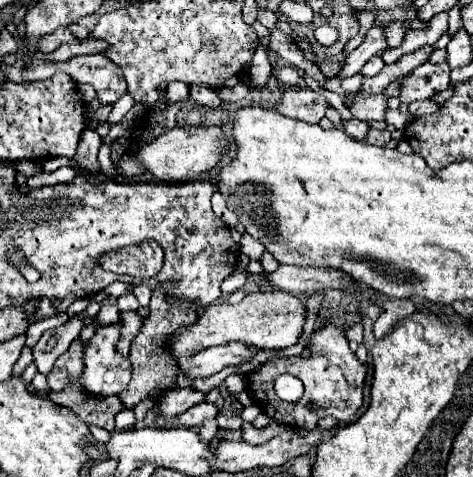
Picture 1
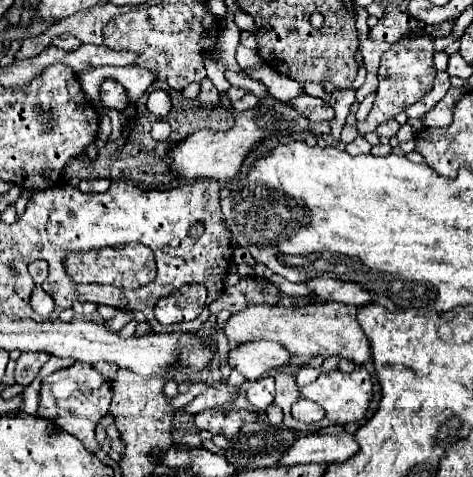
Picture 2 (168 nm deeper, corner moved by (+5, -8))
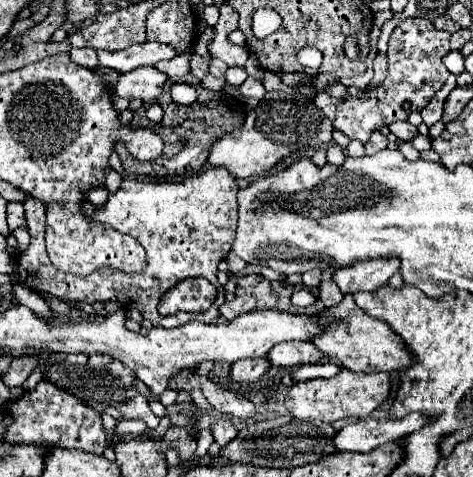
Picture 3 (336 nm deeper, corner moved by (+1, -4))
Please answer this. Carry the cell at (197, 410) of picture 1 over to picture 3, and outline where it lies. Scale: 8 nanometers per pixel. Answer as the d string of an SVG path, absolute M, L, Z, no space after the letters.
M221 418L217 420L217 424L213 426L213 436L215 436L215 442L223 448L227 446L235 436L237 436L237 430L231 426L231 420L229 418Z

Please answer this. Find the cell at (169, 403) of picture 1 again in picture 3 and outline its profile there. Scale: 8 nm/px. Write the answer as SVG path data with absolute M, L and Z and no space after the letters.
M251 358L251 360L239 360L231 368L231 382L245 388L253 382L257 382L267 370L271 370L271 362L263 358Z

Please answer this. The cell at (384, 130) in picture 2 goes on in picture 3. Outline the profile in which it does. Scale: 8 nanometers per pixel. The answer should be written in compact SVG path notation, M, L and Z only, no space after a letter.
M393 122L389 130L399 138L399 140L411 140L417 134L417 128L411 126L409 122Z

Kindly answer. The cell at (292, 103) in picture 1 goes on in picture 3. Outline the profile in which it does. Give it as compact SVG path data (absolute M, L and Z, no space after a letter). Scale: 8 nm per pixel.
M405 18L401 20L391 38L389 38L389 74L385 80L371 92L363 92L363 96L333 98L329 94L317 94L313 102L327 114L333 126L349 136L351 140L361 140L363 144L369 136L381 126L389 126L397 120L407 120L411 112L419 112L425 108L427 100L445 84L449 70L443 66L443 56L451 52L449 46L451 34L433 26L433 22L423 18Z

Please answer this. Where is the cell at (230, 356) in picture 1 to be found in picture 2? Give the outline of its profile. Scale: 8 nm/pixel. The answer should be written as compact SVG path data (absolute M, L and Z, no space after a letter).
M255 340L229 350L229 366L239 370L251 382L265 376L267 370L289 364L289 360L291 354L271 340Z

